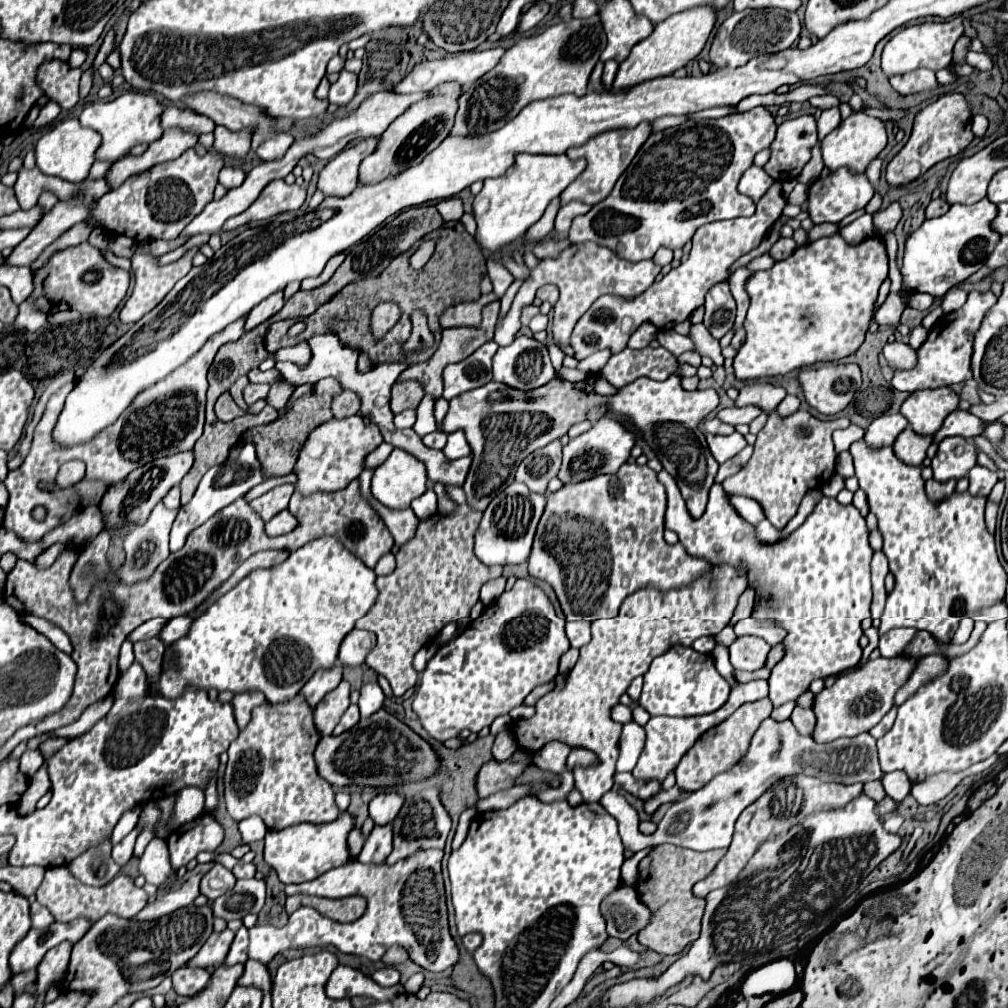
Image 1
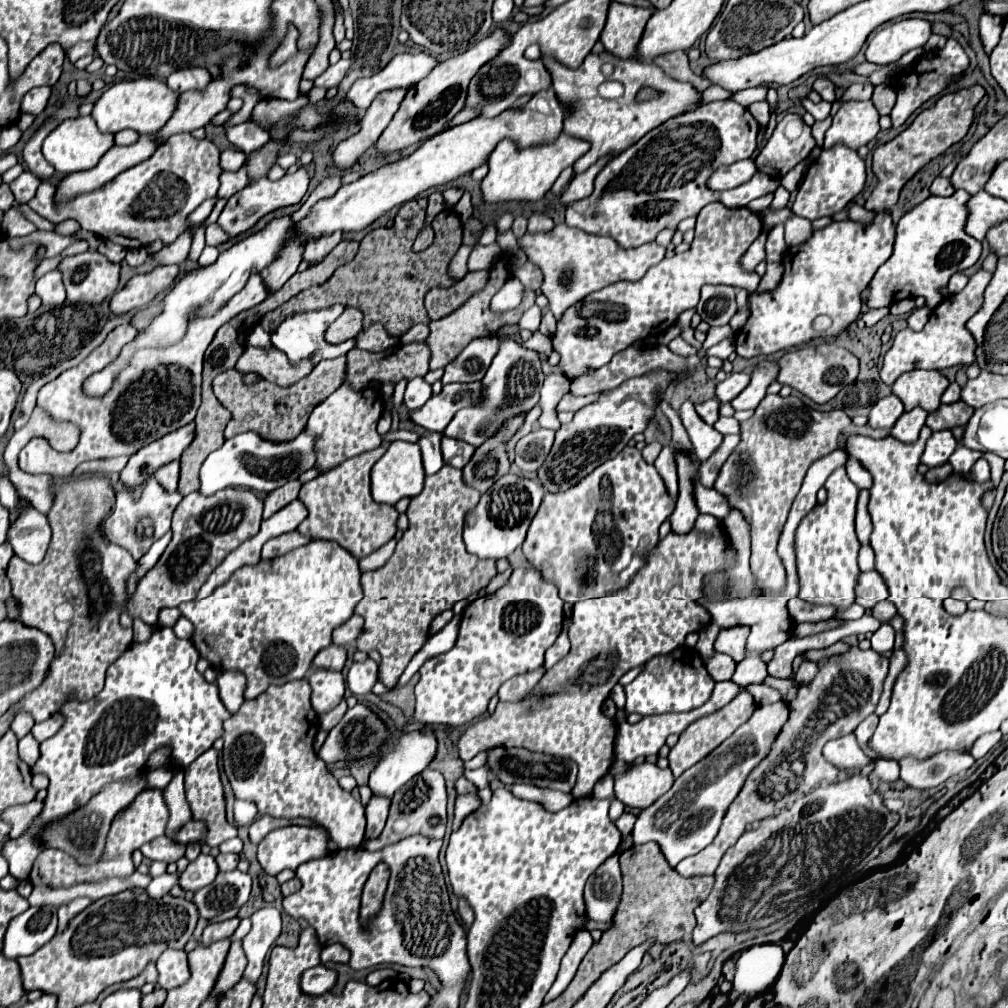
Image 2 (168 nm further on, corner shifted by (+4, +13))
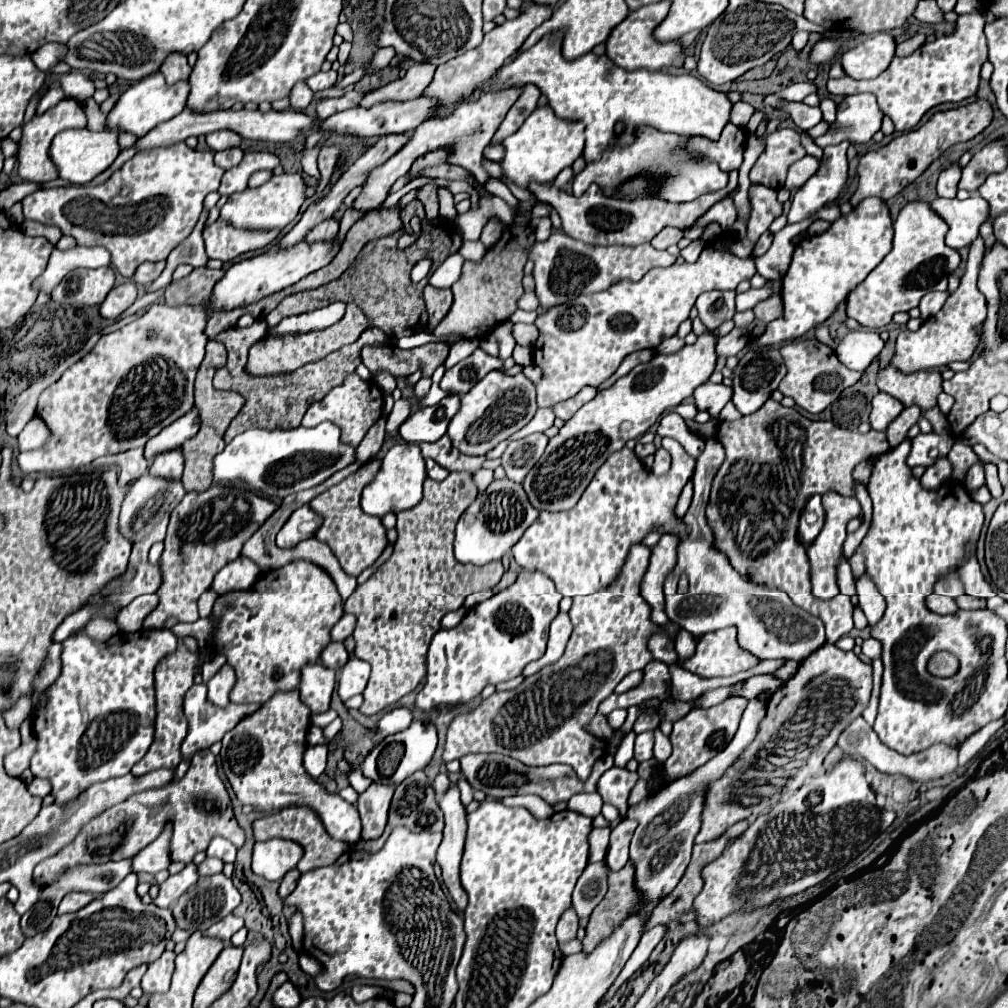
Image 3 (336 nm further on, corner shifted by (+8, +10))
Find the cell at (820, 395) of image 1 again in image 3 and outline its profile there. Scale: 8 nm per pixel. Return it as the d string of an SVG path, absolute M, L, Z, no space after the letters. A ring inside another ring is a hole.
M795 339L785 345L781 345L781 355L787 363L787 375L779 385L779 391L787 397L793 397L795 403L809 411L809 413L821 413L825 407L829 407L843 389L855 385L861 379L861 371L847 369L835 355L835 351L817 339Z

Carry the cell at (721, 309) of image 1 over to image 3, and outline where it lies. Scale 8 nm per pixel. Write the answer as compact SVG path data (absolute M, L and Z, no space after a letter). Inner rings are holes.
M711 291L703 293L697 299L699 319L703 325L713 331L723 321L731 319L735 315L735 291Z

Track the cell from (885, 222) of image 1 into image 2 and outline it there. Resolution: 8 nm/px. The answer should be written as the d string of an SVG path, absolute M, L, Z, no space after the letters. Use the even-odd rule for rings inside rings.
M973 86L969 90L957 90L957 92L947 92L937 98L937 102L929 108L925 108L913 122L907 126L899 136L895 136L891 142L879 146L873 152L873 172L877 176L877 186L873 194L867 198L865 208L873 212L889 212L899 199L899 192L903 184L917 172L921 170L929 160L935 156L943 154L951 144L959 142L975 116L975 106L983 98L985 90L983 86Z

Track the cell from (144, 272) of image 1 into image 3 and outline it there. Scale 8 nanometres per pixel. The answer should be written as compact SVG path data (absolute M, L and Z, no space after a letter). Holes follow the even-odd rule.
M133 281L113 287L105 297L105 301L99 305L99 315L105 319L117 319L127 307L133 305L135 299L137 299L137 289Z

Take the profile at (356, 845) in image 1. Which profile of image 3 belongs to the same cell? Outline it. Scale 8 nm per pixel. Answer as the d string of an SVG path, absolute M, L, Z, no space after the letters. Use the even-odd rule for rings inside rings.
M287 691L277 693L271 701L267 701L259 711L245 717L233 731L229 731L223 737L223 749L221 749L221 763L223 771L227 775L227 781L231 783L237 799L243 805L253 805L259 811L281 811L291 805L309 805L315 807L315 811L321 815L321 821L327 829L327 833L343 843L355 843L361 835L361 821L355 805L349 805L339 795L329 795L315 779L311 779L303 767L303 753L305 753L305 735L309 729L309 707L301 703L299 691Z

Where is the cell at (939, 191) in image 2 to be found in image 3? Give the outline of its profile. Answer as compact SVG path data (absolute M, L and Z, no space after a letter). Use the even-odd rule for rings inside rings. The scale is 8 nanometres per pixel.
M953 163L951 167L947 167L941 175L939 175L939 183L937 183L937 195L939 197L955 197L957 193L957 183L959 183L959 163Z

